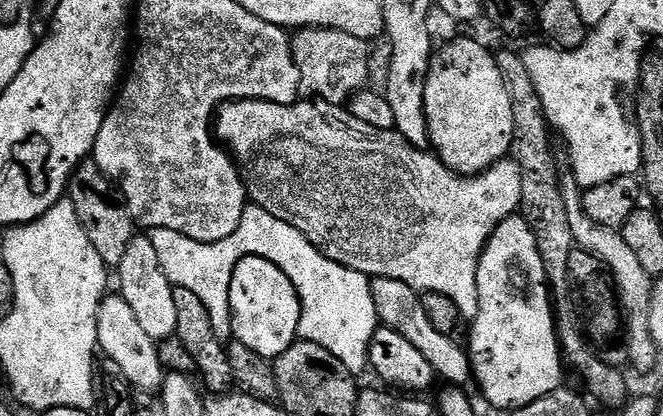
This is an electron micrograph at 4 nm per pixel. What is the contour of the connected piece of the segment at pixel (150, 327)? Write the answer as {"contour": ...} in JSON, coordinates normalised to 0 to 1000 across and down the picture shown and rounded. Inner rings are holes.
{"contour":[[[205,563],[193,594],[179,608],[181,615],[181,692],[179,709],[196,726],[196,745],[202,745],[202,764],[237,822],[265,805],[268,752],[262,745],[262,690],[244,649],[244,630],[238,630],[238,611],[232,603],[228,565]],[[217,565],[217,567],[211,567]]]}

